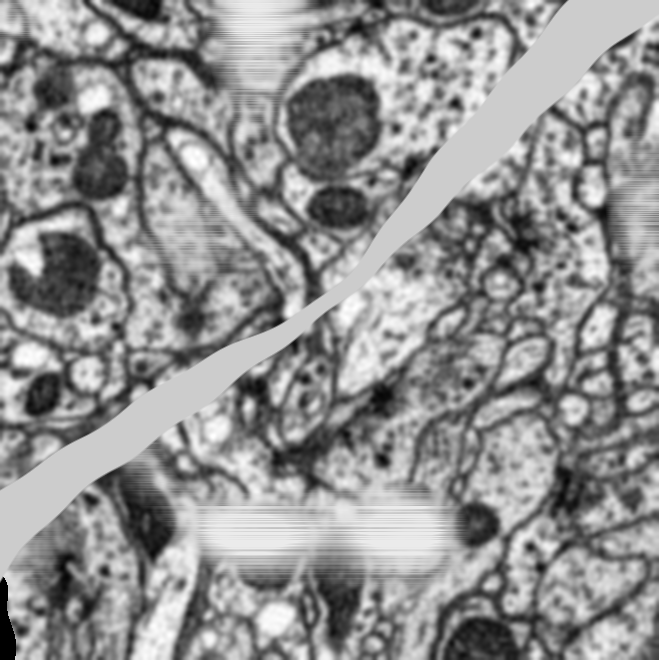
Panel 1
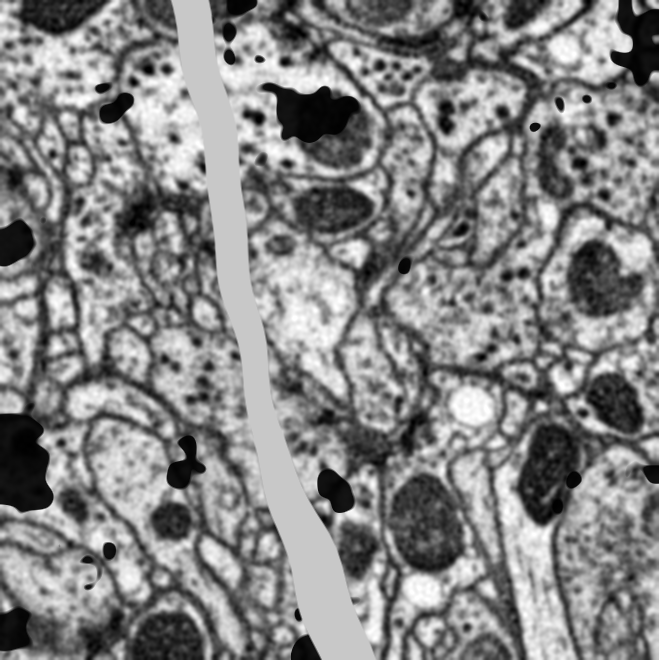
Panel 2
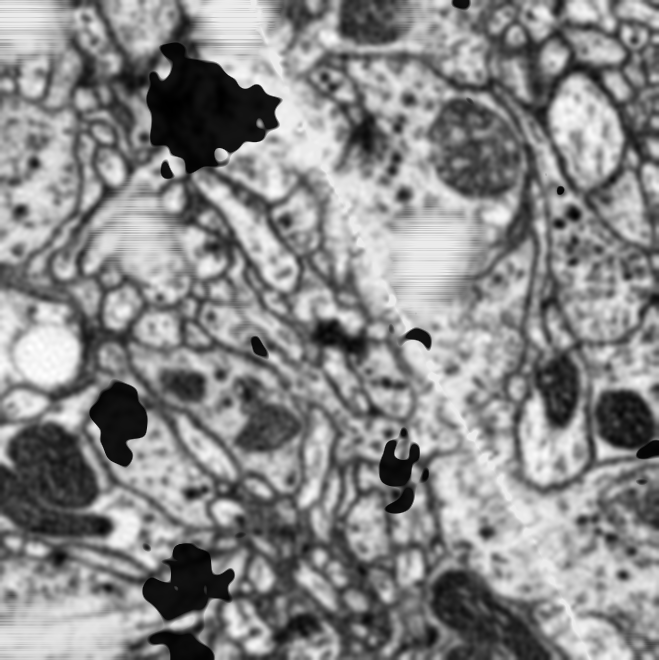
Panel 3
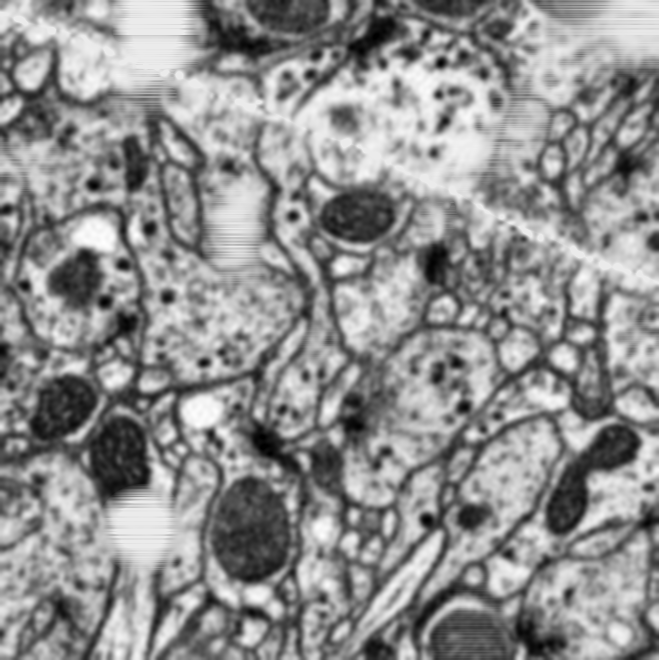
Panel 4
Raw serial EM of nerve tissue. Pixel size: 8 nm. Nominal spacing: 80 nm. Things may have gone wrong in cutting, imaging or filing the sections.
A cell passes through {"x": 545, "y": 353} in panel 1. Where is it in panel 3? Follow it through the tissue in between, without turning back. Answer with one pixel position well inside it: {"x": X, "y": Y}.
{"x": 159, "y": 328}

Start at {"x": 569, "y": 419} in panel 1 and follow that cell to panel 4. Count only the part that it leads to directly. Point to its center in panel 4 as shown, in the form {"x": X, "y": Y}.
{"x": 534, "y": 392}

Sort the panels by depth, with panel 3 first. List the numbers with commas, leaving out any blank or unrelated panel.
3, 4, 2, 1

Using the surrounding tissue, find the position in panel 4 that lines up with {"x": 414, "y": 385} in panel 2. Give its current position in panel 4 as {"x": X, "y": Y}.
{"x": 264, "y": 391}

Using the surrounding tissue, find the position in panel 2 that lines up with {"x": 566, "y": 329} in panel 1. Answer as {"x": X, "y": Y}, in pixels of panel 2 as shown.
{"x": 88, "y": 317}

